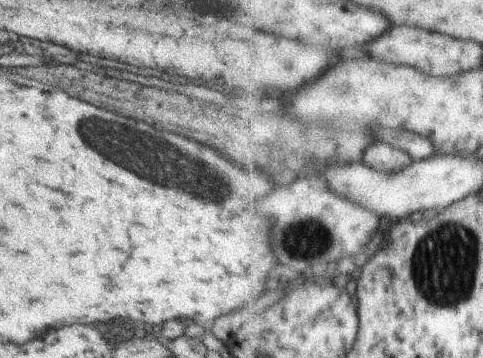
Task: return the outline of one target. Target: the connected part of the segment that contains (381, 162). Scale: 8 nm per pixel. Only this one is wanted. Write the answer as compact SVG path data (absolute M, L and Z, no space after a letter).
M373 143L364 153L364 163L381 172L402 171L414 163L409 153L387 143Z

